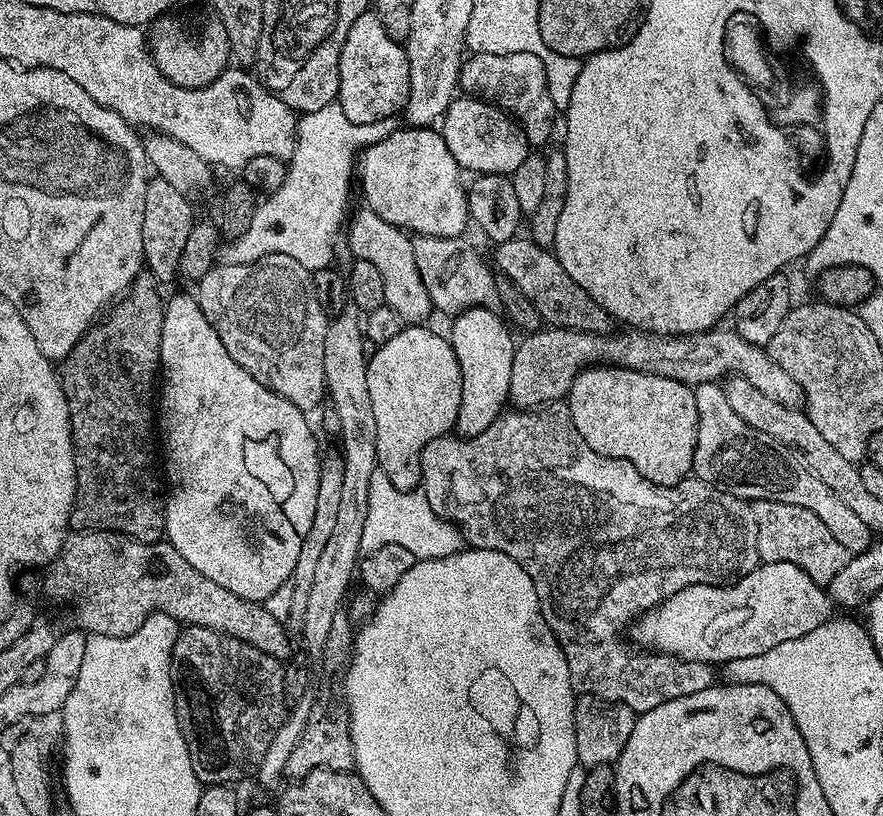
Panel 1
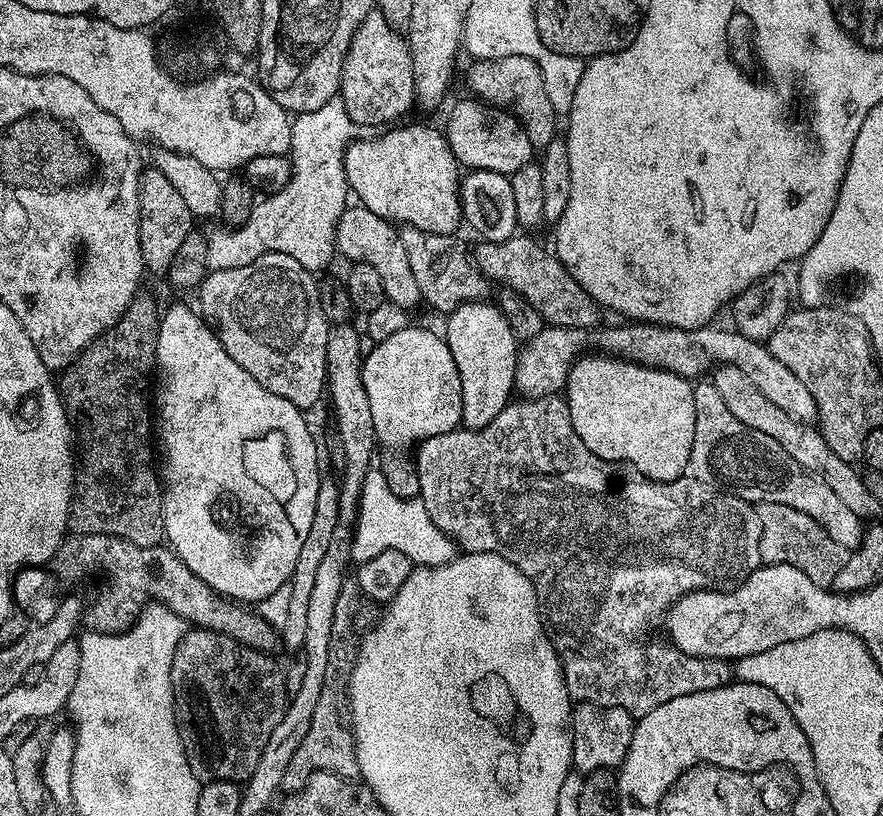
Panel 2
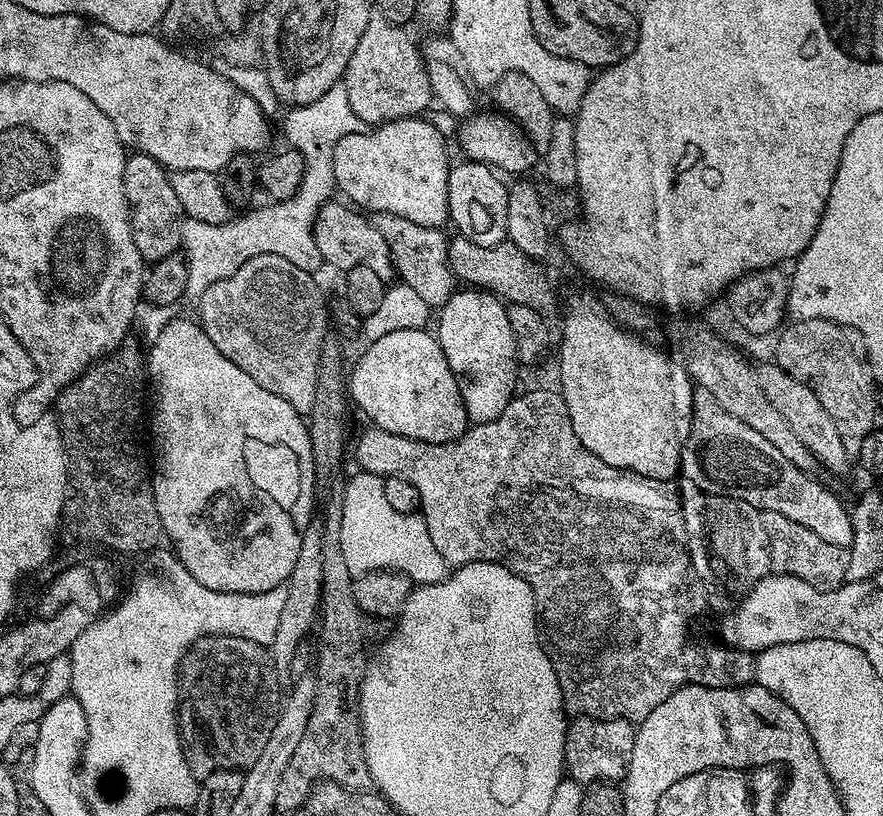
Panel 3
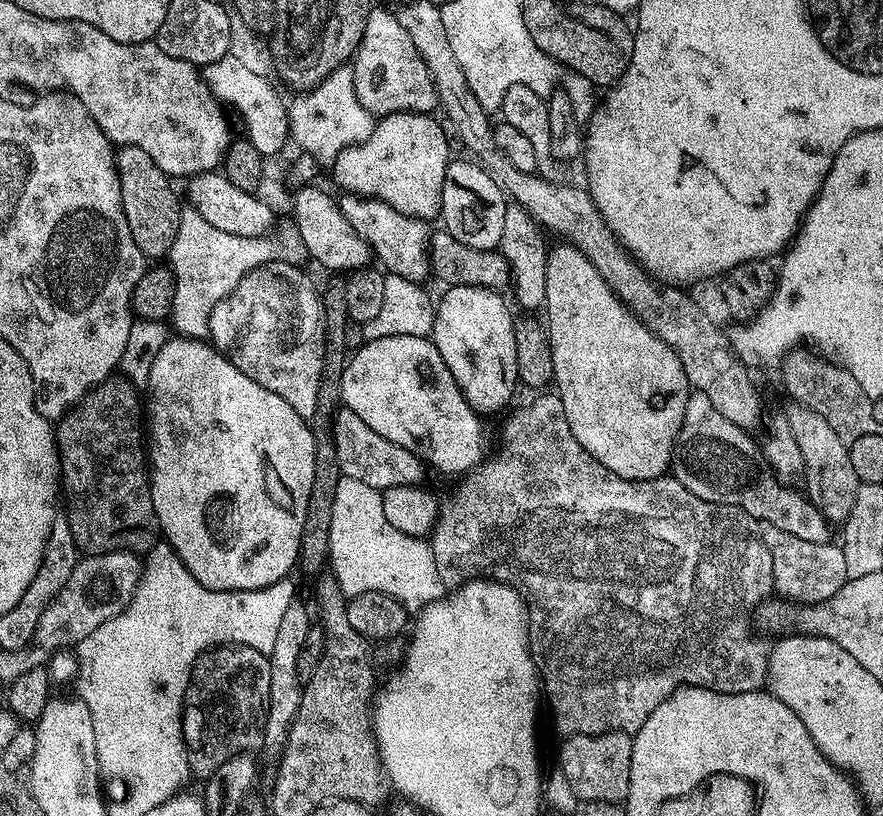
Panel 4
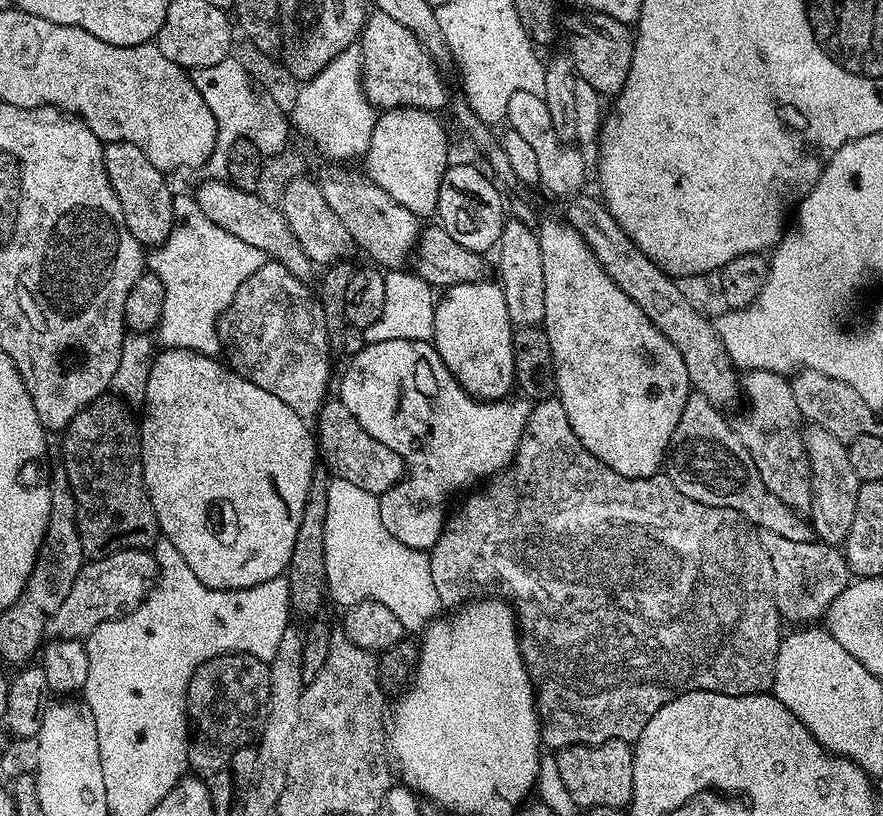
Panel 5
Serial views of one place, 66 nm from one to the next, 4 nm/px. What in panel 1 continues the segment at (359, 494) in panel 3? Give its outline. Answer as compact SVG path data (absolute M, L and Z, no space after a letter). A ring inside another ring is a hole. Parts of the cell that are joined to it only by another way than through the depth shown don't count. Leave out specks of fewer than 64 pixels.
M377 470L370 478L370 498L366 506L366 526L362 526L360 550L367 554L387 544L406 546L406 550L410 550L410 554L414 554L417 560L433 560L446 558L463 549L466 541L463 532L451 519L445 518L430 506L423 491L394 490L390 478Z

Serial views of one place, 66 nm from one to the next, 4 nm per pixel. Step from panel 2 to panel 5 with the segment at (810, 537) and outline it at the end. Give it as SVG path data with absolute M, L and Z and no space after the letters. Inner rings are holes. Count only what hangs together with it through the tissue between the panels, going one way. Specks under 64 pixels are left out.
M766 531L760 532L760 541L774 566L776 603L785 621L812 622L815 616L816 619L823 617L830 602L834 602L850 582L848 564L839 547L812 540L791 540Z

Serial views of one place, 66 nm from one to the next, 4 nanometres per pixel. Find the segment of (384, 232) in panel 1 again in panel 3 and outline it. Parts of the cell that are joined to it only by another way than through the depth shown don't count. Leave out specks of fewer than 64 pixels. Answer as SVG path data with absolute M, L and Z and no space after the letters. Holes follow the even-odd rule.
M336 203L325 204L324 209L320 211L320 217L316 220L316 241L321 261L325 265L333 264L334 267L340 268L339 270L347 270L359 264L370 266L370 270L374 270L378 278L385 282L391 281L394 276L392 252L386 246L384 235L377 230L375 223L367 215L361 214L347 203L344 203L345 205Z

